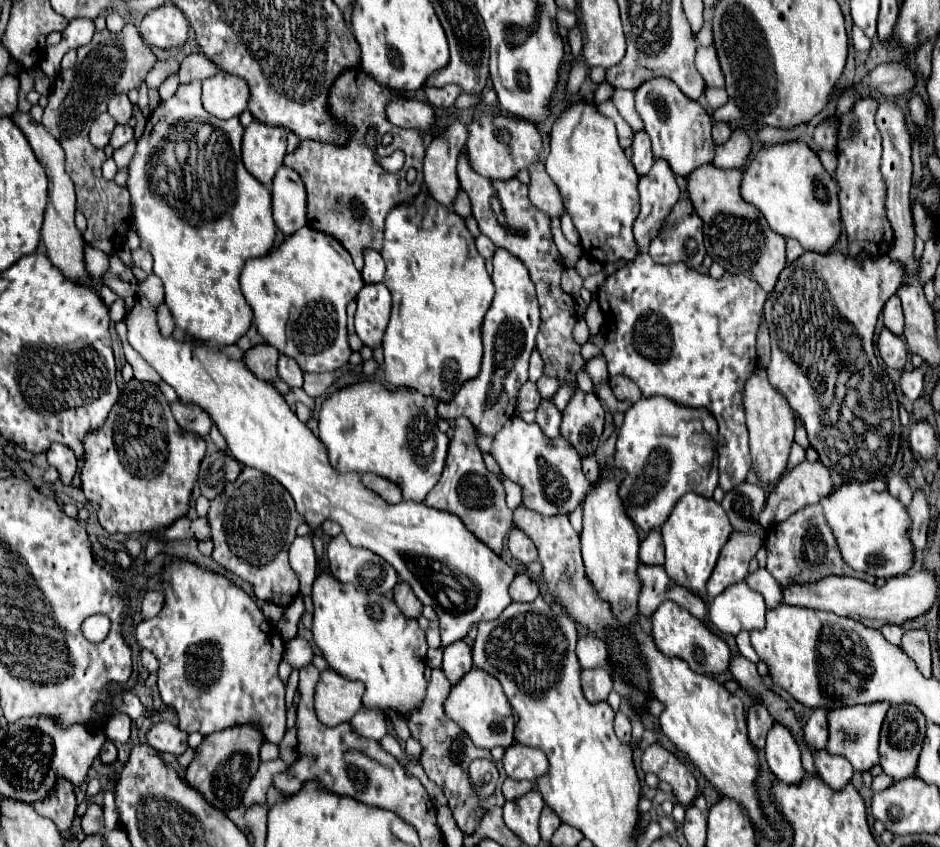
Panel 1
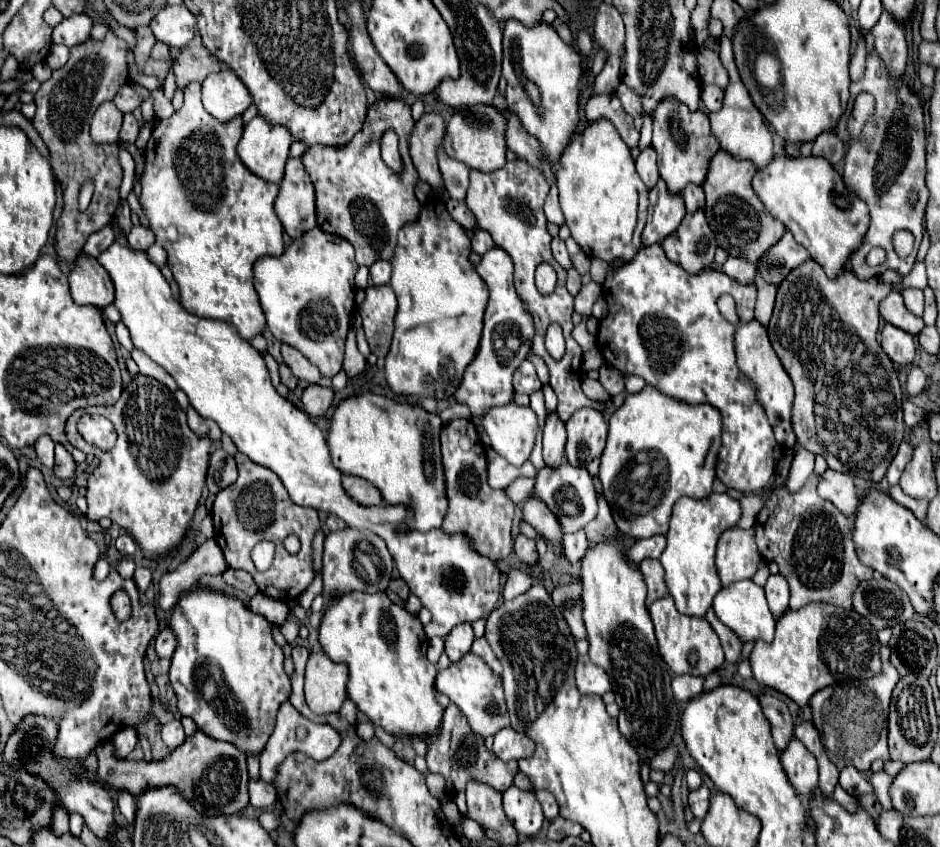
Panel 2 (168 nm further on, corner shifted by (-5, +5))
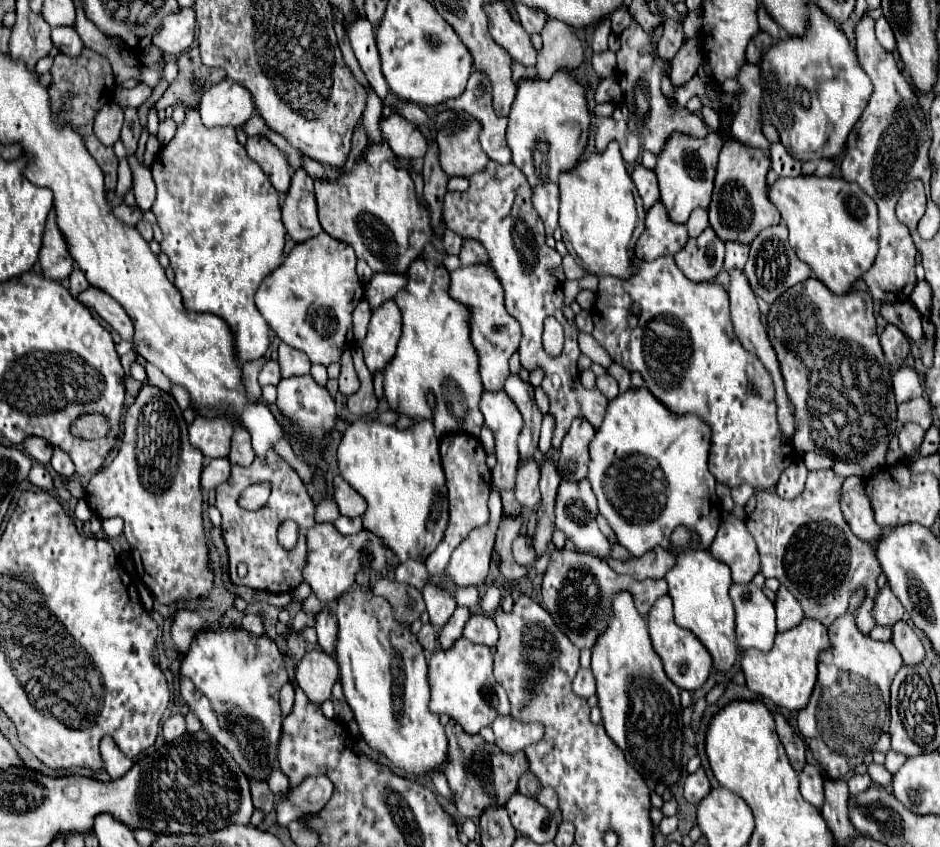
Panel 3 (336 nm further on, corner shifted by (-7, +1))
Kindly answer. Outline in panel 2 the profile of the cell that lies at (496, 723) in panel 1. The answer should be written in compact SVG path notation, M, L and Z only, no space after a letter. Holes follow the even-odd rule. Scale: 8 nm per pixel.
M472 651L464 655L458 663L450 663L446 669L438 669L436 681L434 681L436 691L446 695L468 719L468 725L472 731L480 733L482 737L494 735L496 731L504 729L510 725L508 713L506 713L506 703L504 703L504 691L502 691L502 681L494 675L494 671L486 665L486 661Z

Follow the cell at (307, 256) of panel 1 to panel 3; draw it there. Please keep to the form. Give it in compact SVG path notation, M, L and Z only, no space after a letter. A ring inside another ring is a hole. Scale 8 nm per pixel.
M324 231L298 243L256 291L256 307L274 333L290 347L306 353L312 363L324 367L340 361L342 351L354 345L352 311L362 299L364 285L356 275L354 249Z

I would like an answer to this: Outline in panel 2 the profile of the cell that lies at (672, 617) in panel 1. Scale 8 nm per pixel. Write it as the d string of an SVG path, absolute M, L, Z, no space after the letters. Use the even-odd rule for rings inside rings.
M664 595L658 601L654 601L648 611L650 611L652 623L654 623L660 655L676 675L704 677L704 675L716 671L724 663L724 653L722 653L722 647L720 647L720 639L712 631L708 621L696 619L696 617L686 617L686 615L678 613L670 595Z

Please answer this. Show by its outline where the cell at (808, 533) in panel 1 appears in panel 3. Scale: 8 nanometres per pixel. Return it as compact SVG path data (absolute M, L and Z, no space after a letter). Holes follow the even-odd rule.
M832 469L809 471L806 489L794 501L784 501L782 497L778 497L776 493L770 493L770 491L758 491L756 493L758 503L756 503L756 509L750 513L750 517L746 519L746 527L752 533L752 537L756 539L756 545L758 545L760 557L762 557L762 573L766 577L776 577L784 587L788 587L790 593L800 601L806 617L818 619L822 625L830 627L830 623L834 623L834 619L846 615L846 611L850 607L852 593L858 587L864 587L866 595L864 595L858 611L854 611L854 621L858 623L858 629L862 631L862 635L870 635L870 631L876 625L870 615L870 607L872 607L874 595L878 591L876 577L882 571L878 567L878 561L874 559L874 545L856 537L842 517L842 511L840 511L842 481L844 479L838 477ZM824 595L830 595L830 601L826 601Z

